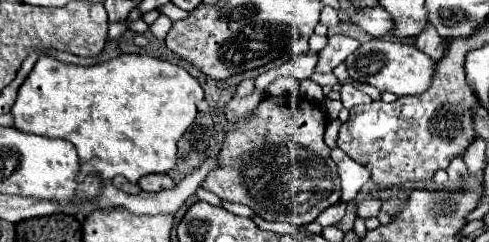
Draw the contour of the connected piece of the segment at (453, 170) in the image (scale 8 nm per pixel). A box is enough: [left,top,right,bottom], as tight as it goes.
[448,155,468,181]

